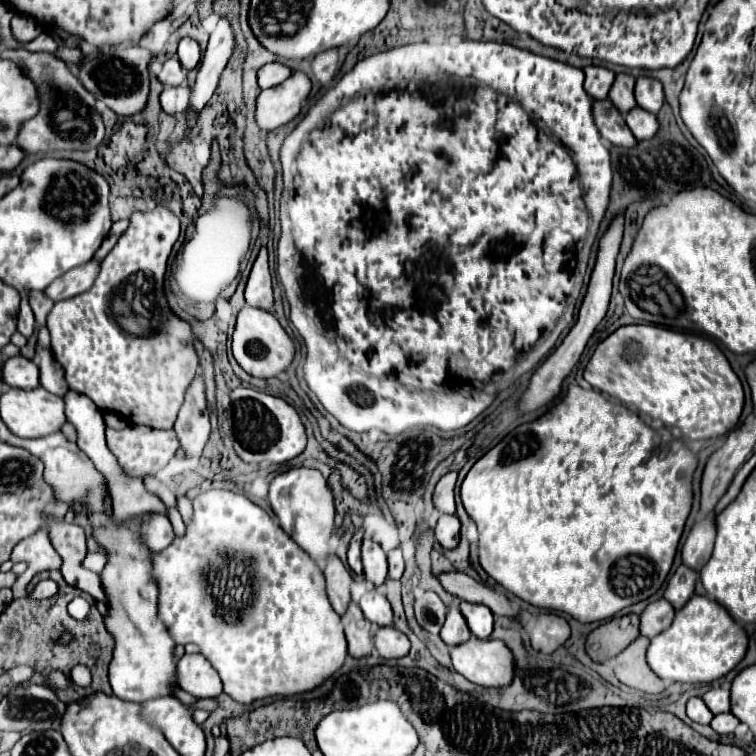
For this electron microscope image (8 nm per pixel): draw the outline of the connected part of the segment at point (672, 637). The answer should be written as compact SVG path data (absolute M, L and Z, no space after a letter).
M693 595L675 613L669 629L655 635L647 647L647 665L665 683L711 683L727 675L745 655L747 635L717 601Z

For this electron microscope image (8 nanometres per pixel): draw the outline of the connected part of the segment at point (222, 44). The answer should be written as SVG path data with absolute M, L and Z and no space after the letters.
M219 19L215 31L209 37L207 51L205 51L205 55L197 67L195 85L193 85L191 97L189 97L189 109L183 113L185 129L191 129L197 123L201 109L207 105L207 101L211 99L211 95L217 87L219 75L225 69L225 65L233 53L233 47L235 47L235 41L233 41L229 21Z

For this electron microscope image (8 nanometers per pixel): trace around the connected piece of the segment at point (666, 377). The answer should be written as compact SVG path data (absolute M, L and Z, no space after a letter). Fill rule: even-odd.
M652 323L619 327L601 341L583 377L623 405L643 411L667 427L677 427L687 441L729 433L743 411L743 387L729 361L711 339L669 331ZM627 351L635 351L627 355Z

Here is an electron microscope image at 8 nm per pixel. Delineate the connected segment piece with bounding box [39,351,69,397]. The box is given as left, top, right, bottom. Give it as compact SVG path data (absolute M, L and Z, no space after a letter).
M49 351L43 353L41 357L43 357L41 365L39 365L39 369L41 369L41 387L45 387L51 393L63 397L69 389L65 389L65 377L63 377L61 367L53 361L53 357L49 355Z

